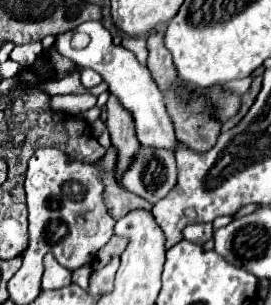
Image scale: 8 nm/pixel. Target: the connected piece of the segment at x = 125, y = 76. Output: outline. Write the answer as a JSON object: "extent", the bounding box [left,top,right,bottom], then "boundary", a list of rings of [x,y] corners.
{"extent":[55,22,177,152],"boundary":[[[83,22],[73,32],[59,34],[55,40],[55,48],[61,56],[73,60],[79,68],[91,68],[103,76],[103,80],[109,84],[109,92],[121,102],[129,114],[133,114],[137,140],[141,146],[147,148],[165,148],[175,152],[177,150],[177,138],[175,128],[171,122],[171,116],[167,112],[165,100],[161,90],[157,88],[155,80],[151,78],[147,66],[141,66],[133,52],[121,48],[119,44],[113,44],[111,34],[105,30],[101,22]]]}

